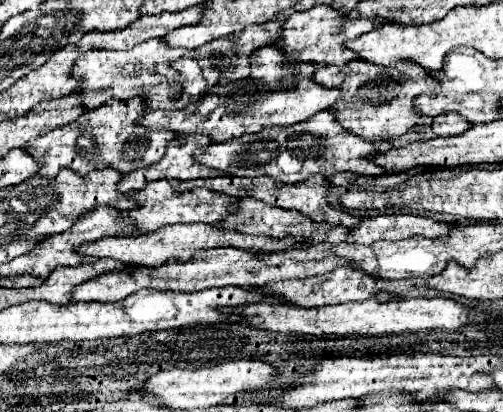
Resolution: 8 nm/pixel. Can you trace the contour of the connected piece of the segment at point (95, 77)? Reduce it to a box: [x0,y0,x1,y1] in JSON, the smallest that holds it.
[72,38,198,110]

